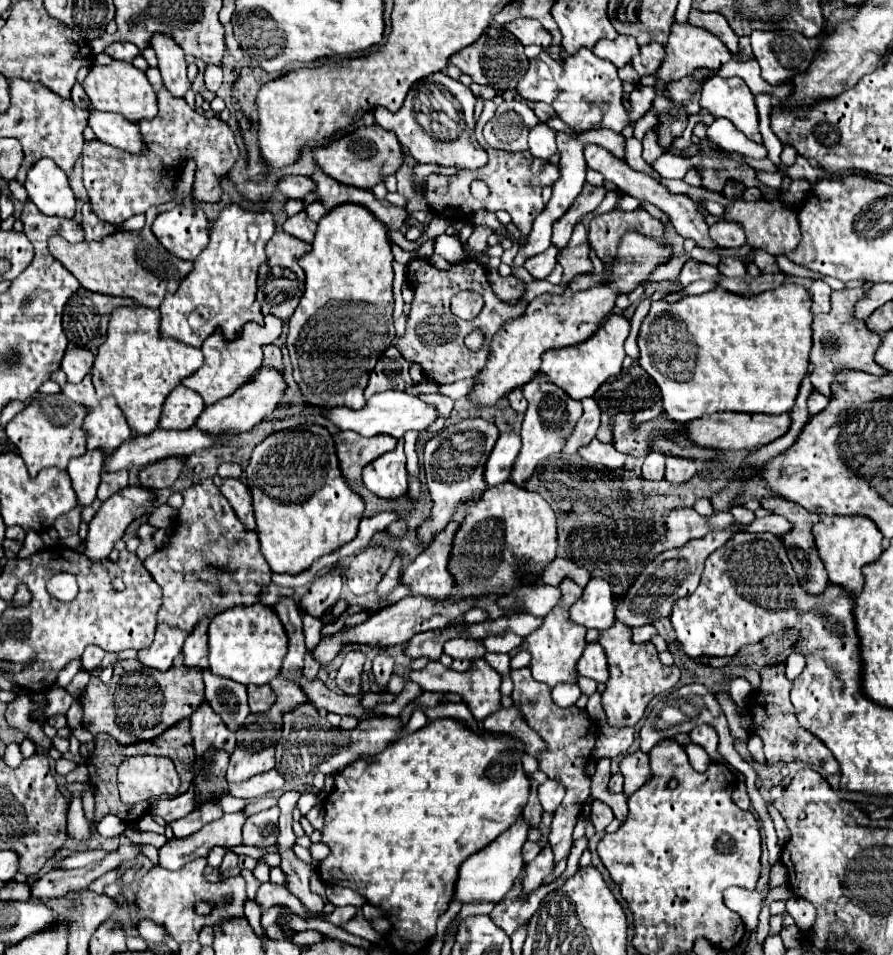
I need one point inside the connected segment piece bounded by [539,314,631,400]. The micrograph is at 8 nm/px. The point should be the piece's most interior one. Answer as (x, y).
(579, 372)

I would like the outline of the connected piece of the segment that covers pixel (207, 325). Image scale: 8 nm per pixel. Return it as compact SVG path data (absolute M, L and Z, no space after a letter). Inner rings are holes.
M229 204L211 228L211 242L195 260L195 270L183 280L183 286L167 296L159 308L163 338L173 338L189 346L201 348L203 340L221 330L225 340L235 340L247 322L263 324L257 302L257 270L267 262L265 244L275 232L269 212L243 210Z

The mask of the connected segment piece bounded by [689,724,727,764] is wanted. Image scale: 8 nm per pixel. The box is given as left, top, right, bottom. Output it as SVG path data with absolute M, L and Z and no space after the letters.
M703 724L703 726L693 728L693 730L689 732L689 736L691 736L691 742L695 742L695 744L699 744L699 746L703 746L703 748L705 748L705 752L711 756L711 760L713 760L713 762L727 764L727 762L725 762L725 758L717 752L719 736L715 734L715 728L711 728L711 726Z

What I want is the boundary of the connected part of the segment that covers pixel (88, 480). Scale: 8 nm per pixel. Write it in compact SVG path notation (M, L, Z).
M99 450L87 452L69 462L67 472L69 472L71 484L73 484L75 496L77 496L77 504L81 508L91 506L95 500L101 466L103 466L103 454L99 454Z

